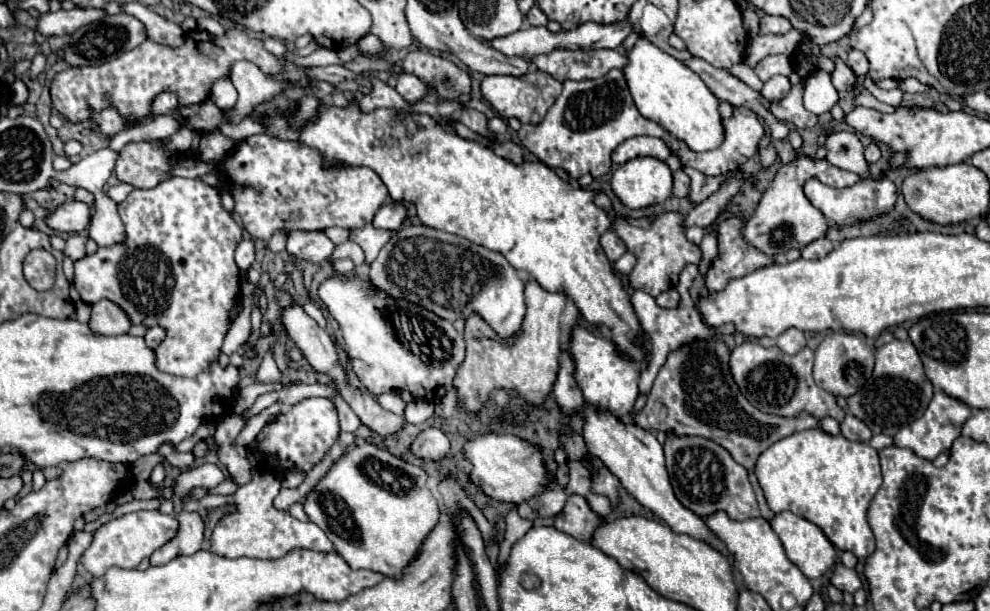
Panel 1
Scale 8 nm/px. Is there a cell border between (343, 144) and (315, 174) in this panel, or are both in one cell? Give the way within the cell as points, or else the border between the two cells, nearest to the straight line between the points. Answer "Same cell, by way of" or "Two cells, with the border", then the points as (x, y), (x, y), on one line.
Two cells, with the border (296, 142), (299, 145), (316, 149), (321, 154), (323, 165), (326, 167), (369, 167), (369, 169), (372, 169), (379, 175), (383, 182)

